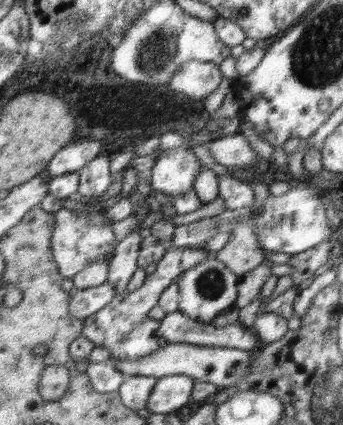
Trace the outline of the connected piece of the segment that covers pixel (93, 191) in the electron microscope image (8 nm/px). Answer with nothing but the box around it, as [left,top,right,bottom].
[77,156,111,196]

